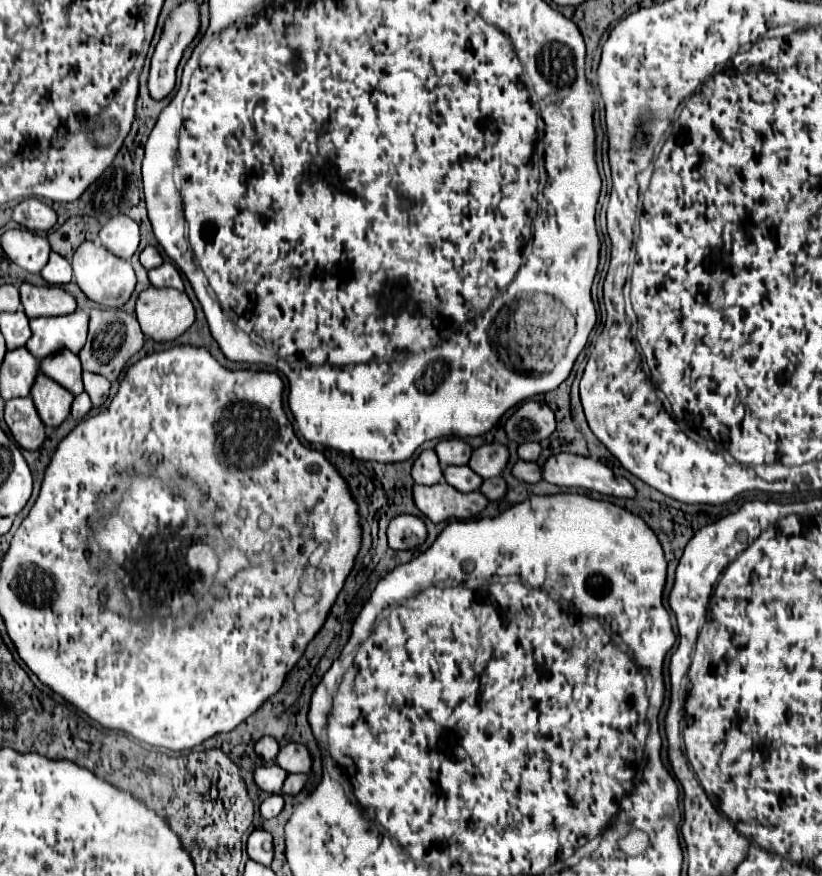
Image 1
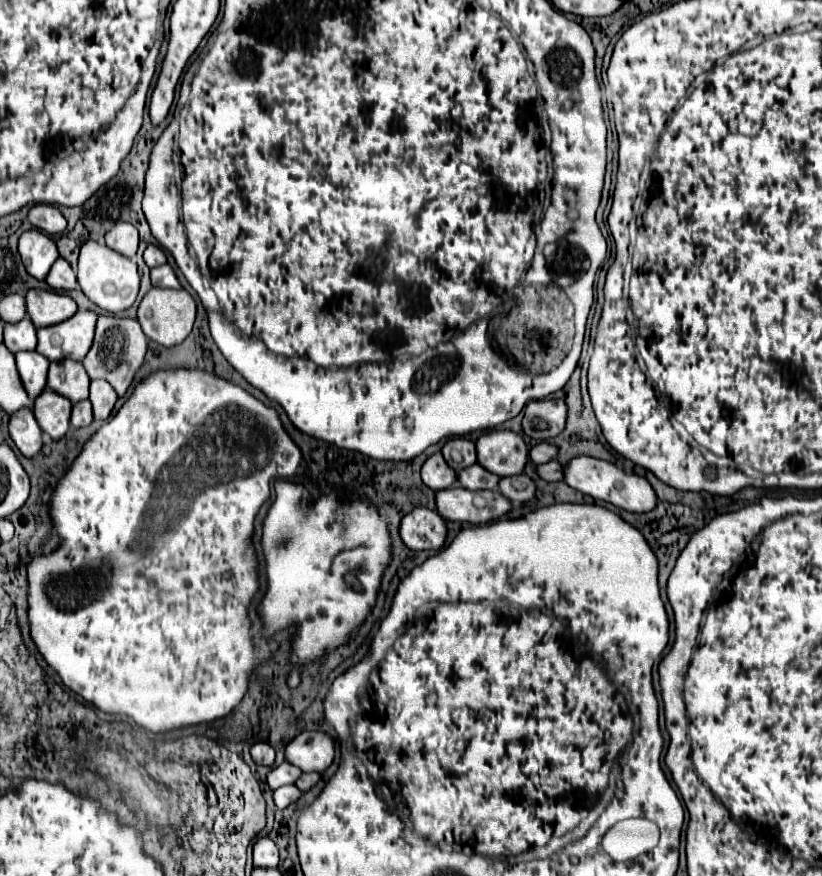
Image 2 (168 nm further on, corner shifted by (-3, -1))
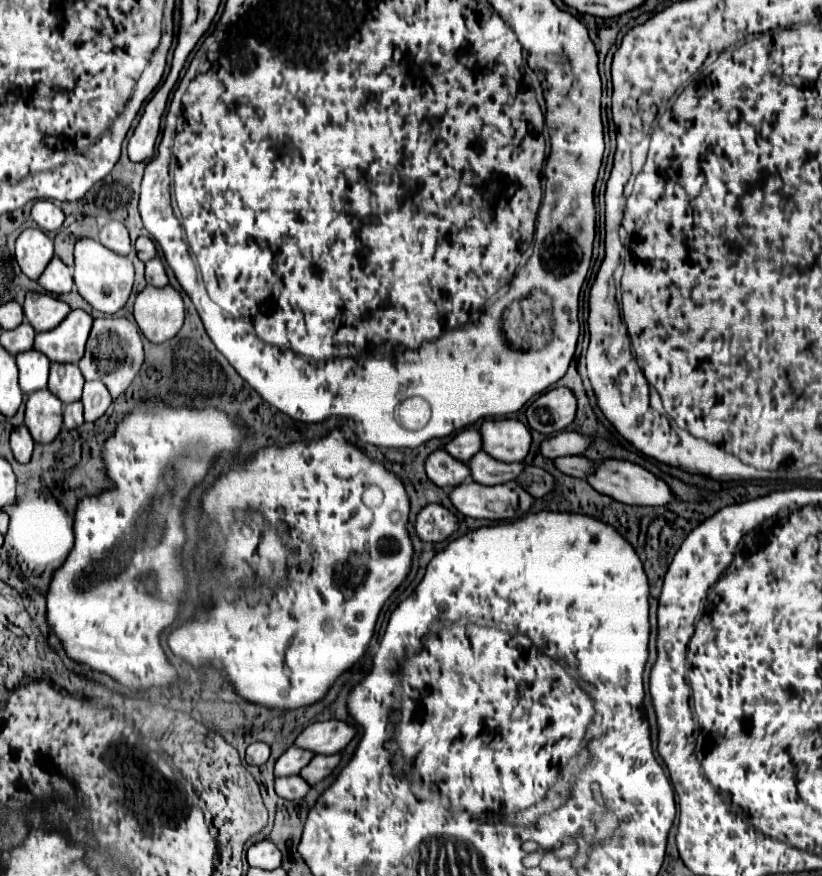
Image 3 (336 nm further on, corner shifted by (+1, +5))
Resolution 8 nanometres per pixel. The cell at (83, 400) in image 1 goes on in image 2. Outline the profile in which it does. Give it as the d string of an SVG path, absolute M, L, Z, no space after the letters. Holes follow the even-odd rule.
M88 400L78 402L72 406L72 426L74 428L82 428L82 426L90 426L92 422L92 406Z

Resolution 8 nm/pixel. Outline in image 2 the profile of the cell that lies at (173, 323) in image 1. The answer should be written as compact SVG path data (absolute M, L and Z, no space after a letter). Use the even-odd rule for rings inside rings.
M152 288L138 306L138 322L144 330L144 334L154 340L160 346L176 346L180 344L192 330L196 318L196 302L186 290L164 290L164 288Z

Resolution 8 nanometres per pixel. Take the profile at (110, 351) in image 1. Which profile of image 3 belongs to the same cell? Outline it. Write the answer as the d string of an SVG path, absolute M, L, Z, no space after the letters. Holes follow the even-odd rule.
M96 318L86 344L86 352L78 362L78 366L86 380L104 382L112 398L118 398L138 374L142 362L144 362L142 338L134 322L130 322L128 318Z

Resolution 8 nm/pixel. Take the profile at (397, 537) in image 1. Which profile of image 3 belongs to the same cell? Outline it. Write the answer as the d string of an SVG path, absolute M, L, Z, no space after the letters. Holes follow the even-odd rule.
M428 504L418 512L414 528L420 540L442 542L458 528L458 522L448 508L440 504Z

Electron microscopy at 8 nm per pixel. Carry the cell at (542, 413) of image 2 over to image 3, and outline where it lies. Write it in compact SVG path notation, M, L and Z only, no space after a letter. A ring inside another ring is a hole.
M552 388L526 408L528 426L540 434L556 434L566 428L576 414L576 398L568 388Z

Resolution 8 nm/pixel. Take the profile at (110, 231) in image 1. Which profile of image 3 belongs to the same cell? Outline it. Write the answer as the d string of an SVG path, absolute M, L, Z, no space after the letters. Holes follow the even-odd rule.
M108 222L100 230L100 244L114 250L116 254L128 256L128 252L130 252L130 236L128 236L126 226L122 222Z

